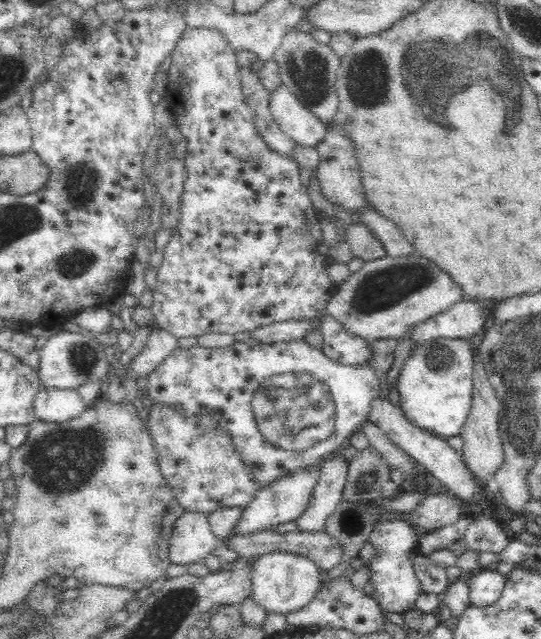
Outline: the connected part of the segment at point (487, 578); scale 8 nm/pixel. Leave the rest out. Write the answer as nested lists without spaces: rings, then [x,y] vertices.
[[[480,568],[467,575],[469,581],[469,606],[485,607],[500,596],[506,576],[502,577],[496,570]]]

